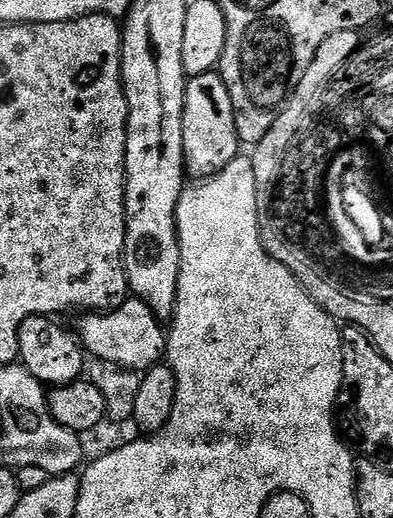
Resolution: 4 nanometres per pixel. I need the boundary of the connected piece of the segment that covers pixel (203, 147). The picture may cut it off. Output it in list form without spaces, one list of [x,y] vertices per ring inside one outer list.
[[[218,72],[188,78],[183,109],[183,135],[185,156],[183,164],[192,179],[206,180],[220,174],[233,159],[240,157],[241,143],[237,136],[237,120],[229,88],[225,88],[223,75]]]

